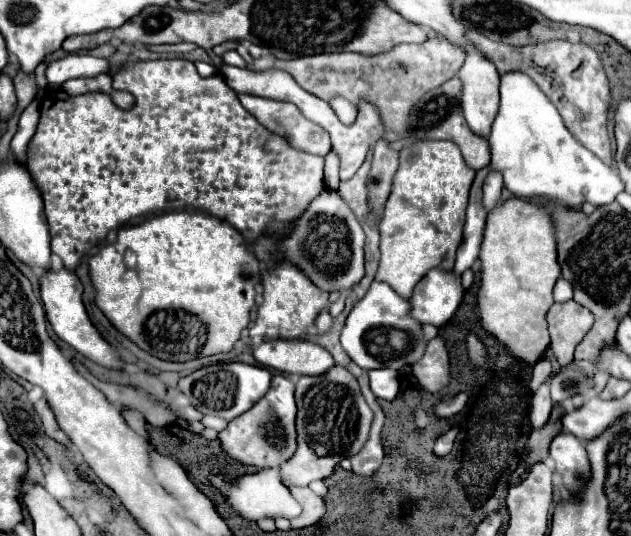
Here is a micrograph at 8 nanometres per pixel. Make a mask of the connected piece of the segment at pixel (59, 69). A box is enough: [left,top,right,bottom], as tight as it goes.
[46,54,108,86]

